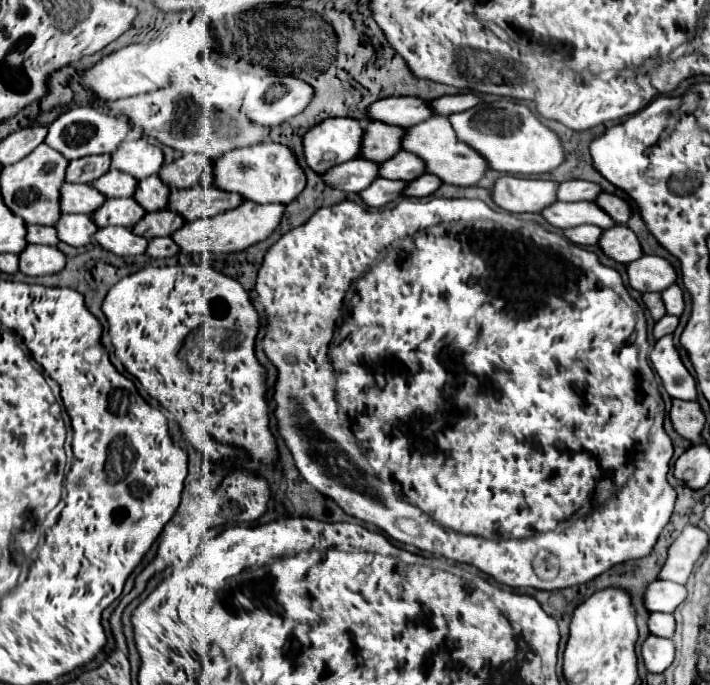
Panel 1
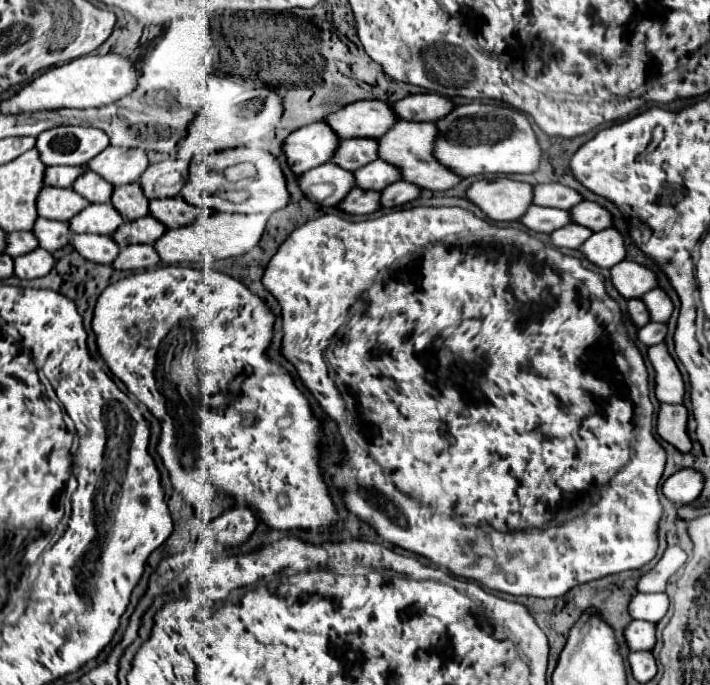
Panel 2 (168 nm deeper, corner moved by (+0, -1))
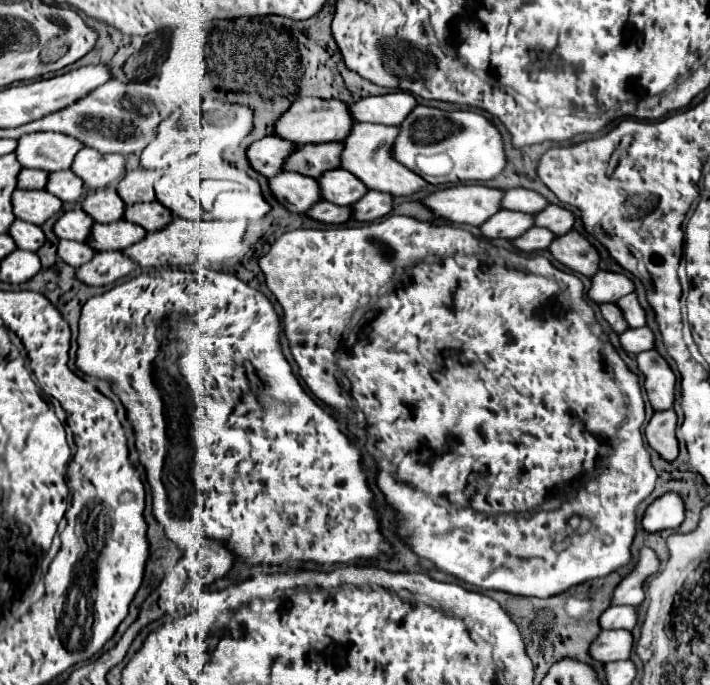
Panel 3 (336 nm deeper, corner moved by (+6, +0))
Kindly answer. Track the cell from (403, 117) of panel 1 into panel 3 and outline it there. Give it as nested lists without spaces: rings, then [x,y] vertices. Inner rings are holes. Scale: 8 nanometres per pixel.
[[[298,98],[290,110],[276,122],[276,136],[290,138],[292,142],[310,144],[310,142],[342,142],[354,126],[350,118],[350,106],[342,100],[322,100],[322,98]]]

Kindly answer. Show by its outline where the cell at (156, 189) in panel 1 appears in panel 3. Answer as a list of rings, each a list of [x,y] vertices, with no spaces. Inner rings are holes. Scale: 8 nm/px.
[[[112,186],[88,194],[82,202],[82,208],[96,222],[116,222],[122,220],[126,212],[126,204],[122,202],[122,198],[118,198],[118,192]]]

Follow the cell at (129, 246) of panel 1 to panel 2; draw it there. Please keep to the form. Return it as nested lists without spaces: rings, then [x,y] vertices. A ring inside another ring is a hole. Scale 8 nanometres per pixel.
[[[72,235],[70,243],[84,259],[100,265],[110,265],[120,251],[110,235]]]

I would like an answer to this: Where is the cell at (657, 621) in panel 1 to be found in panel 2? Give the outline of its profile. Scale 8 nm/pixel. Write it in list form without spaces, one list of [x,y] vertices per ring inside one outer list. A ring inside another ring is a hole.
[[[632,621],[624,627],[624,639],[630,651],[650,651],[656,643],[654,623]]]

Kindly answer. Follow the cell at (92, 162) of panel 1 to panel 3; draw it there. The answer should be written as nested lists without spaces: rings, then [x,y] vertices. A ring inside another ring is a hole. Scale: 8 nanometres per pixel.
[[[22,170],[18,174],[18,188],[24,188],[24,190],[40,190],[46,186],[46,172],[42,170]]]

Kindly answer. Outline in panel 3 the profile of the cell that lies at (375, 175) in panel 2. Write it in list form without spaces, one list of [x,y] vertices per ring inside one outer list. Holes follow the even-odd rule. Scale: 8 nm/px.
[[[342,168],[322,174],[318,178],[318,184],[322,190],[322,200],[334,202],[338,206],[352,206],[354,202],[358,202],[358,198],[368,192],[366,186],[362,186],[362,182],[354,178],[354,174]]]

